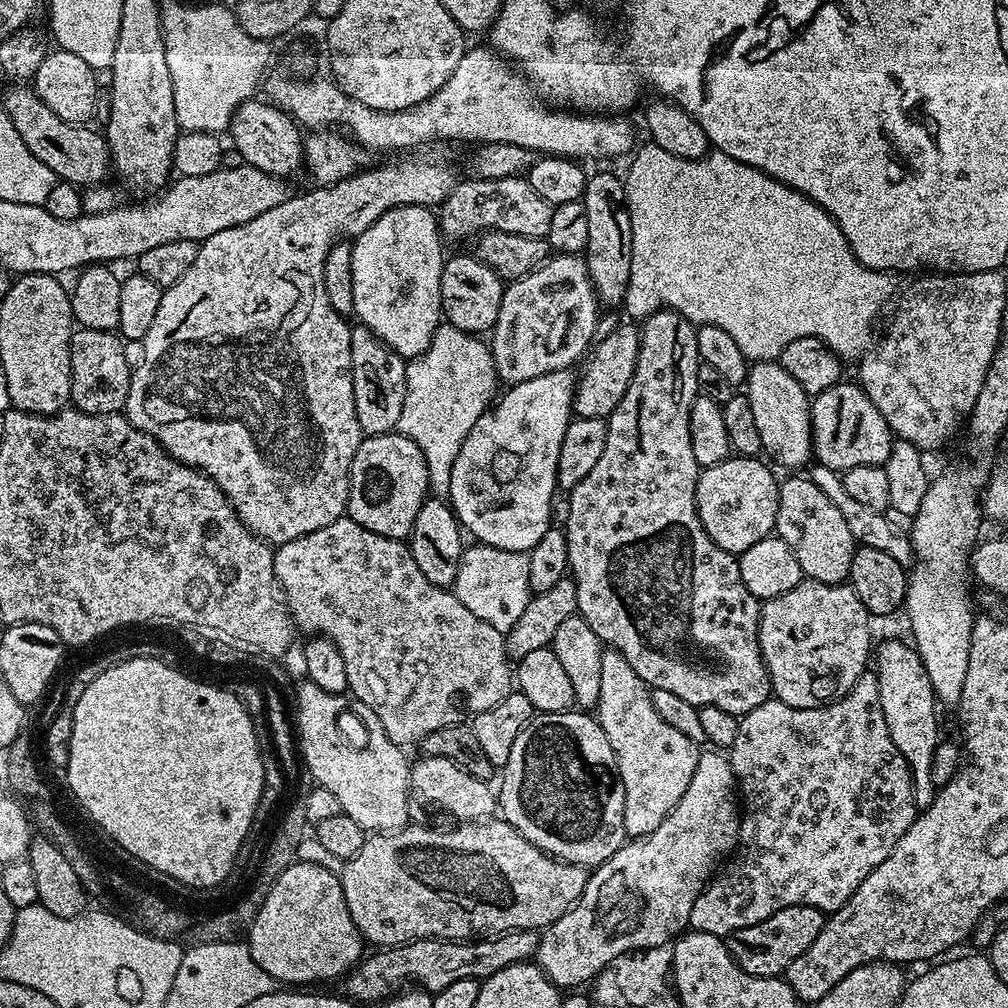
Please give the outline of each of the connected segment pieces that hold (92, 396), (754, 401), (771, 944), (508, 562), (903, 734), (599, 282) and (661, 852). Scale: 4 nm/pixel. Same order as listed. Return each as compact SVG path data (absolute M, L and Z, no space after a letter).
M77 327L70 342L70 370L72 371L71 403L86 414L123 413L130 394L133 365L124 353L125 341L116 332Z
M762 360L748 369L746 395L750 411L754 413L754 423L758 425L758 435L762 438L763 455L773 456L784 468L792 468L788 470L803 469L800 467L813 459L812 405L808 393L786 374L781 364Z
M786 906L754 926L742 926L742 930L734 930L726 938L726 943L734 962L738 962L746 974L780 976L787 973L790 962L794 962L798 954L806 954L806 950L810 950L810 942L822 934L825 919L826 913L814 906Z
M479 542L473 545L473 548L472 545L465 547L464 557L458 566L458 578L454 585L456 597L466 610L470 610L470 614L478 614L482 622L490 622L494 630L506 634L534 595L530 586L528 553L498 550Z
M884 640L881 644L879 641L874 652L876 693L882 702L882 718L886 718L886 730L890 730L890 738L894 738L898 754L902 754L912 772L914 802L925 804L928 808L931 806L928 800L933 803L938 791L937 785L932 783L934 750L942 739L940 724L936 721L938 701L934 686L930 686L930 674L926 674L922 658L916 653L915 647L905 640Z
M592 172L582 197L586 206L587 237L586 263L596 289L596 298L601 305L623 305L624 295L630 282L630 254L632 235L630 234L630 214L624 197L624 181L612 172Z
M707 751L700 752L698 762L694 766L694 778L690 782L686 794L682 794L682 798L678 798L678 806L674 806L674 810L670 810L670 814L666 814L662 826L658 826L658 830L654 830L648 836L632 838L625 842L605 864L601 864L599 868L589 875L584 892L580 896L580 901L569 912L562 914L562 918L558 918L558 922L554 922L550 927L543 929L540 944L536 947L534 960L535 963L540 965L540 969L552 979L552 983L557 988L561 990L579 989L576 988L579 984L584 984L587 980L588 983L595 981L601 972L605 971L609 966L615 965L621 958L627 957L631 953L639 952L641 949L663 948L669 941L681 935L689 927L688 919L690 918L690 910L694 910L694 902L700 897L701 892L707 888L708 881L712 879L721 861L735 853L740 838L741 813L738 811L738 796L734 791L736 788L736 775L732 772L732 763L729 762L727 755L723 751Z

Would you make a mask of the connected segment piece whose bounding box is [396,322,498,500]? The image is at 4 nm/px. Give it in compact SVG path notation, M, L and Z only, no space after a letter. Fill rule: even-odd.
M447 322L437 328L430 346L422 355L415 357L406 370L406 403L402 406L402 418L398 418L396 427L406 438L410 438L422 450L428 470L428 486L431 495L438 500L448 500L450 494L450 474L454 471L454 458L466 442L466 434L474 430L474 422L482 418L490 405L497 399L496 384L498 377L492 349L484 344L479 335L463 332Z

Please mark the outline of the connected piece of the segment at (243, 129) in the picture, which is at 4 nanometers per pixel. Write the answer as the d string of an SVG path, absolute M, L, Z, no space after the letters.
M253 98L245 104L240 104L238 110L232 115L231 147L238 154L242 154L245 164L254 166L271 176L288 178L291 172L302 168L304 136L296 121L287 112L283 112L271 102L261 100Z

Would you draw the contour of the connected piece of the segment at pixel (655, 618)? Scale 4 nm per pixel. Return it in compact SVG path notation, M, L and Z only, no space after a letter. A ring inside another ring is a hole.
M662 308L650 316L643 317L640 328L640 349L638 362L634 366L634 374L630 378L630 386L626 394L622 394L622 402L607 417L606 447L602 449L602 458L598 463L567 493L568 517L562 521L566 534L566 554L568 555L568 570L571 580L577 588L576 611L581 618L598 634L601 645L611 651L620 652L626 662L642 678L645 684L652 688L670 690L682 698L682 702L690 702L698 709L706 706L718 706L718 710L726 710L730 714L742 717L750 710L762 706L772 696L772 679L760 653L760 605L750 590L746 590L746 582L742 582L742 570L739 559L733 553L722 550L706 534L696 509L696 487L701 474L698 458L694 458L694 450L690 447L690 406L694 406L700 391L698 386L698 366L702 363L698 354L698 338L696 328L685 316L673 312L671 308Z

